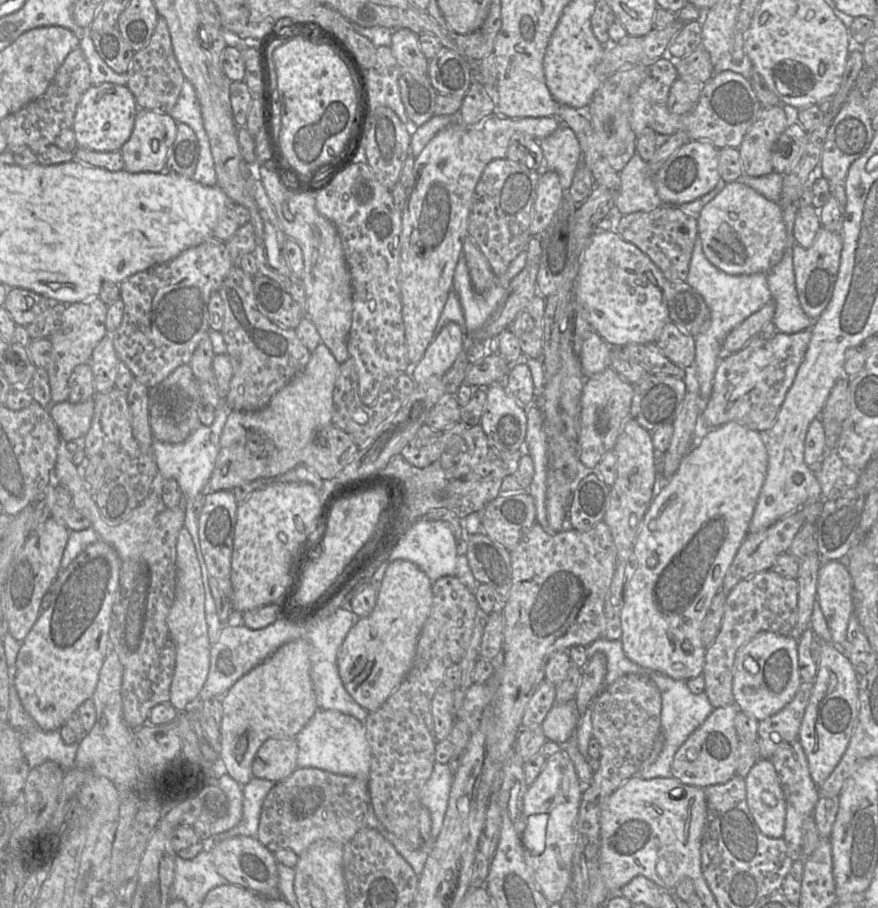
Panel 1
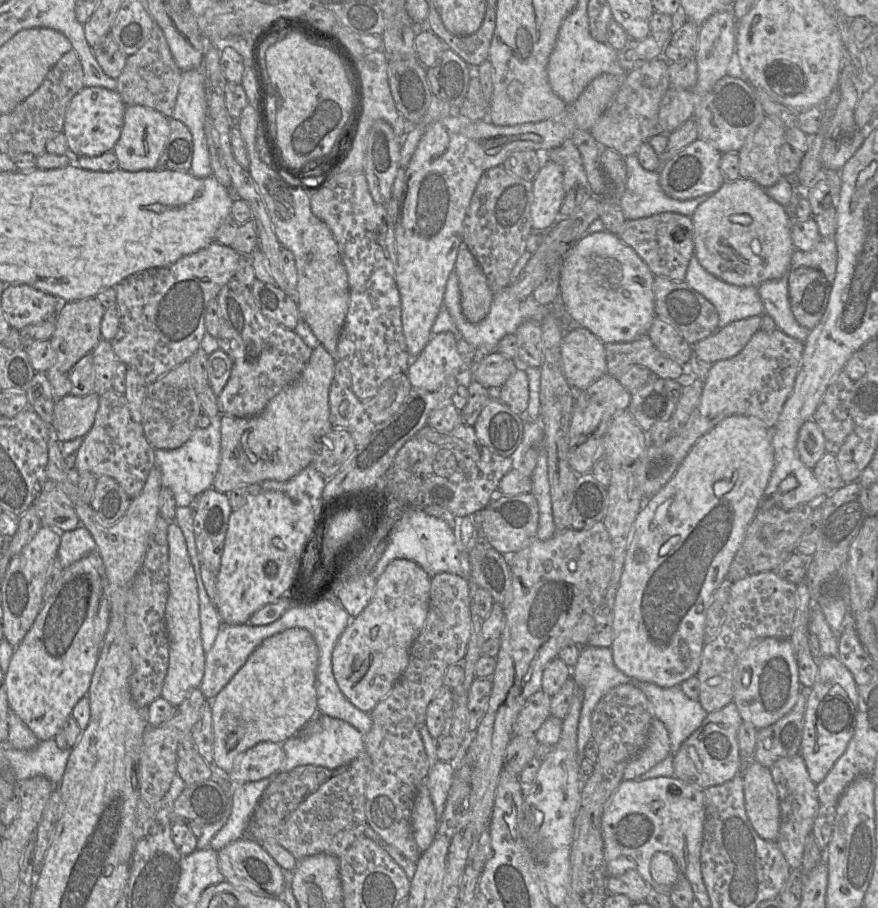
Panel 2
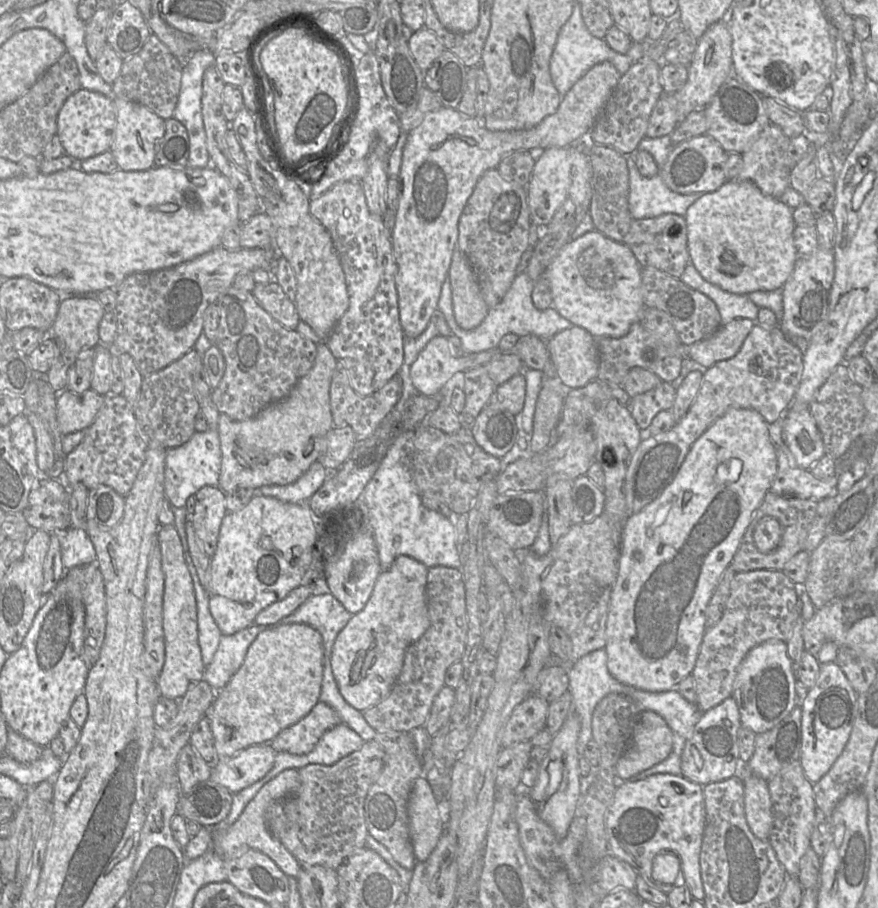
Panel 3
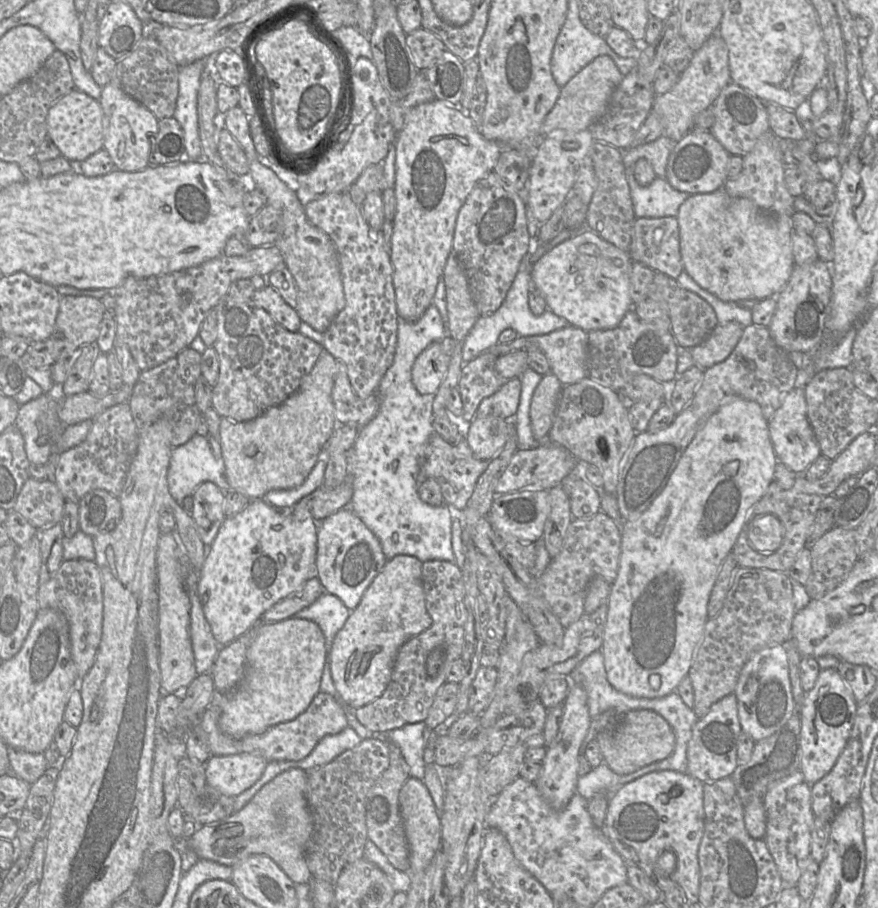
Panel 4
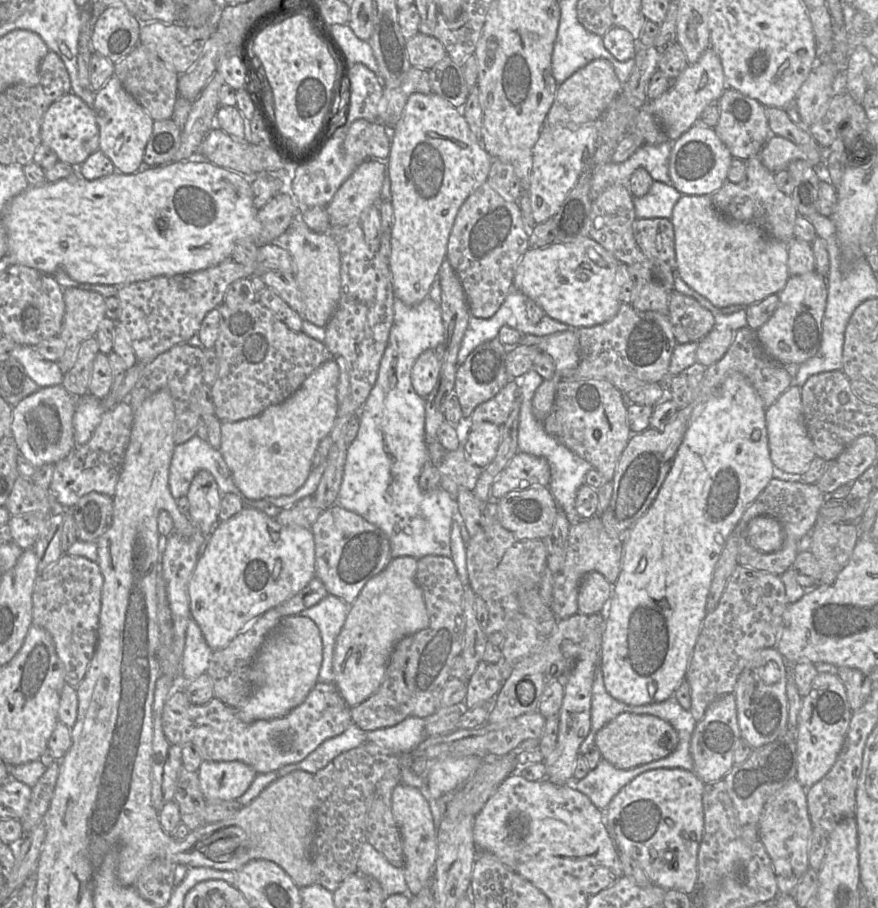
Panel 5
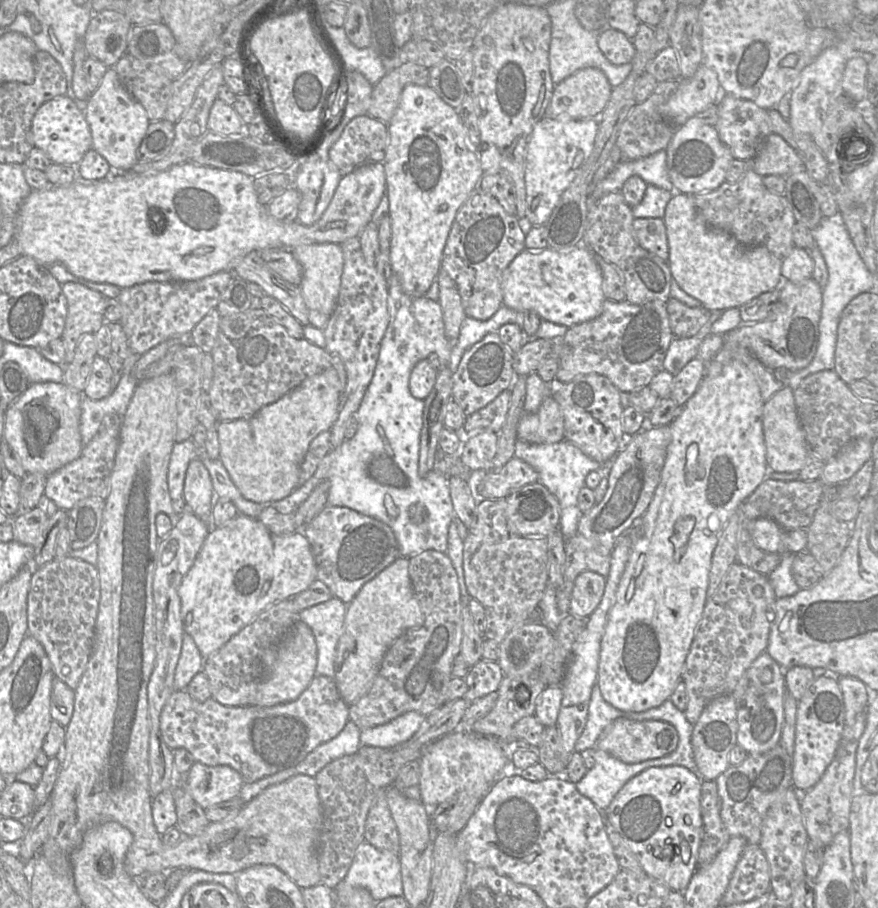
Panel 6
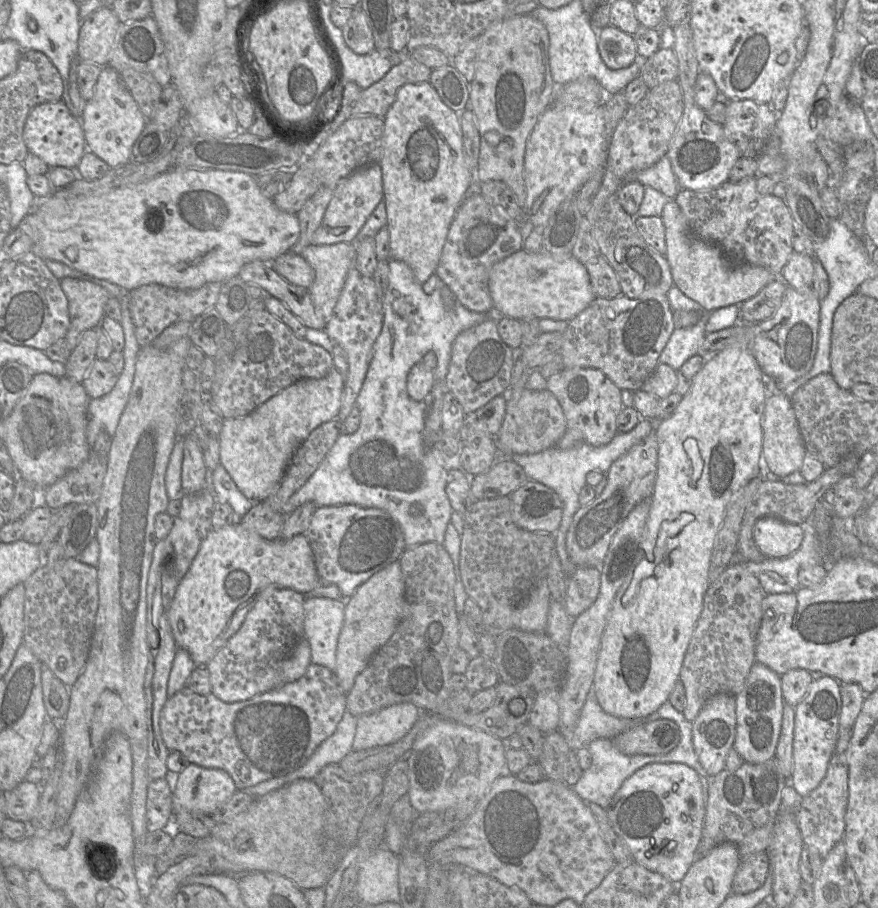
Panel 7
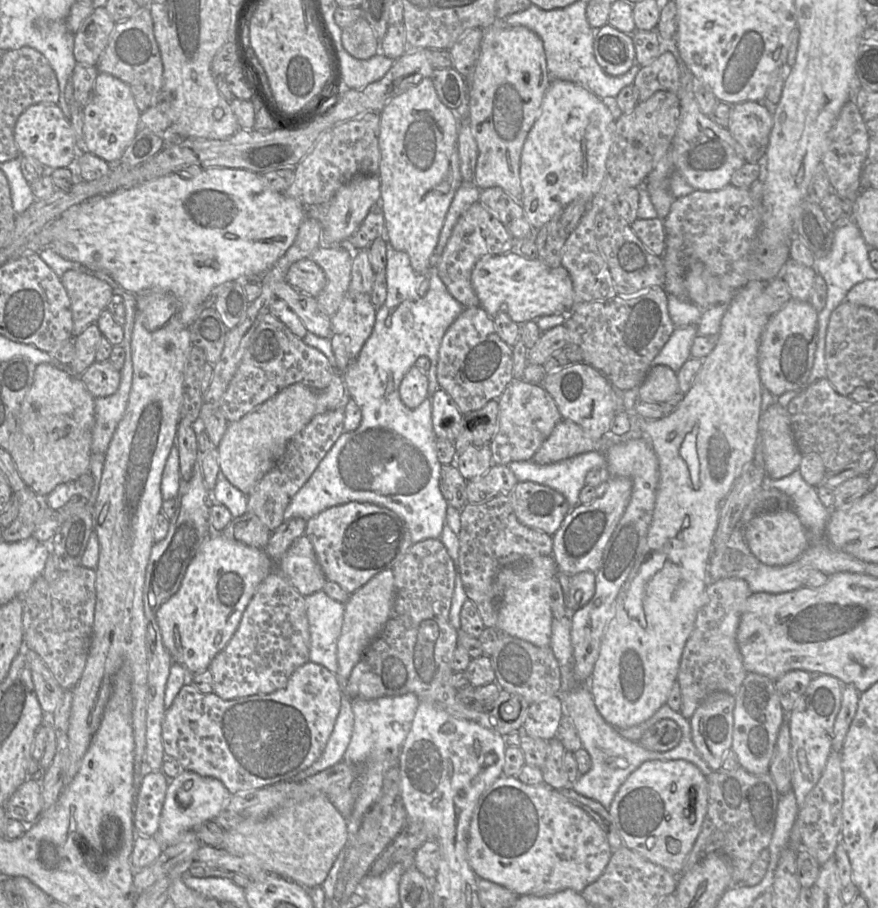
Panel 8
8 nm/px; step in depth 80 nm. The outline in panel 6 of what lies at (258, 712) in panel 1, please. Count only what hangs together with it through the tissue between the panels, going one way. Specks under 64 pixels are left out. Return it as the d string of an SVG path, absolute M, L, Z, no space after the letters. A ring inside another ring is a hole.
M302 620L295 621L276 646L276 659L259 685L255 706L271 707L296 700L316 675L317 645L311 628Z

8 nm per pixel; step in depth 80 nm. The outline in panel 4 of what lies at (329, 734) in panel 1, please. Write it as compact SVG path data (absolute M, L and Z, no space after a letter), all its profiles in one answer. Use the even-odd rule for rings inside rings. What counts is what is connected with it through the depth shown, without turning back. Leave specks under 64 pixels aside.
M347 727L341 732L334 734L334 735L328 735L324 737L319 743L315 746L313 751L304 759L300 761L283 761L283 762L295 762L295 767L292 767L290 764L290 767L288 767L285 771L290 769L301 769L304 771L310 771L311 769L324 766L330 762L332 762L334 759L336 759L339 755L342 753L356 747L362 742L362 739L359 737L359 735L351 728Z

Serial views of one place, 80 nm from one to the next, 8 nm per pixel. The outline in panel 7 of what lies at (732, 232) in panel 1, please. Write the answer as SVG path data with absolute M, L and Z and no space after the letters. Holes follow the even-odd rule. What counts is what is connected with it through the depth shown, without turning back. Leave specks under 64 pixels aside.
M674 199L666 203L661 218L665 226L665 257L673 283L685 296L708 312L730 305L741 305L778 276L761 266L734 264L717 245L692 235L687 219Z

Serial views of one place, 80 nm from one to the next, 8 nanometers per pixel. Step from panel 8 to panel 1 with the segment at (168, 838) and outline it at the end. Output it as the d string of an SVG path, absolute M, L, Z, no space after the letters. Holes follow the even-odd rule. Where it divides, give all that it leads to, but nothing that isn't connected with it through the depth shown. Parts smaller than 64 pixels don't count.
M295 738L268 739L258 749L252 762L254 778L274 783L289 777L297 767L298 746Z

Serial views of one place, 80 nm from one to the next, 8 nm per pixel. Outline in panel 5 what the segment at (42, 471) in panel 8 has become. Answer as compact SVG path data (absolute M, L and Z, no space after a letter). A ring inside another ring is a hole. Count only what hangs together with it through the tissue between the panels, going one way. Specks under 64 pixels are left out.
M56 385L40 388L13 407L11 435L20 453L35 468L56 464L75 449L73 416L76 406L77 397L62 385Z

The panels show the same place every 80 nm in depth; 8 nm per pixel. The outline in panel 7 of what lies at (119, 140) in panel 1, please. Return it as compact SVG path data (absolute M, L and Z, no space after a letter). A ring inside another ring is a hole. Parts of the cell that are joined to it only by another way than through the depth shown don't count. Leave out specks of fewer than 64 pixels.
M62 100L39 104L29 112L23 129L23 141L28 152L41 158L50 168L76 167L86 152L81 118L73 116Z

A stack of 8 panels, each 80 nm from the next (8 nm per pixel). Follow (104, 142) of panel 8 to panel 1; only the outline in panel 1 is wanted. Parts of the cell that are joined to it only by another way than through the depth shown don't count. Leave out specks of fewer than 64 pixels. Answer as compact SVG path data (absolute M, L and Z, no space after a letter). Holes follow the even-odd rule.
M139 109L129 139L123 144L120 153L124 160L124 170L130 173L165 171L169 148L177 135L177 122L165 112Z

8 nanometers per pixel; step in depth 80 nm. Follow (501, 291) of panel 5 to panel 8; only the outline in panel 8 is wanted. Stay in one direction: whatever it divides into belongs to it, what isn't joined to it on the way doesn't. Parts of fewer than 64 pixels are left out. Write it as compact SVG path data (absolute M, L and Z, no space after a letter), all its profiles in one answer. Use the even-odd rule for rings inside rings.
M477 201L461 215L455 224L436 264L436 270L449 293L464 308L480 307L479 298L471 283L471 274L476 263L485 255L502 255L514 251L519 243L495 215L488 211L480 201Z

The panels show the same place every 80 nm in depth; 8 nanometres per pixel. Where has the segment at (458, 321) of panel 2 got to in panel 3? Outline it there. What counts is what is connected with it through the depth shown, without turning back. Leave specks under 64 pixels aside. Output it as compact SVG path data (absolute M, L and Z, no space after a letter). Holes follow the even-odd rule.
M526 272L516 275L503 299L496 306L489 309L483 322L475 329L467 331L460 328L455 321L451 284L447 276L442 285L438 311L444 315L452 333L461 339L463 354L474 354L497 348L501 338L509 333L516 334L519 337L535 335L547 341L555 334L573 326L573 324L562 317L553 306L545 310L538 310L534 306L531 294L535 283L536 282L534 282Z

